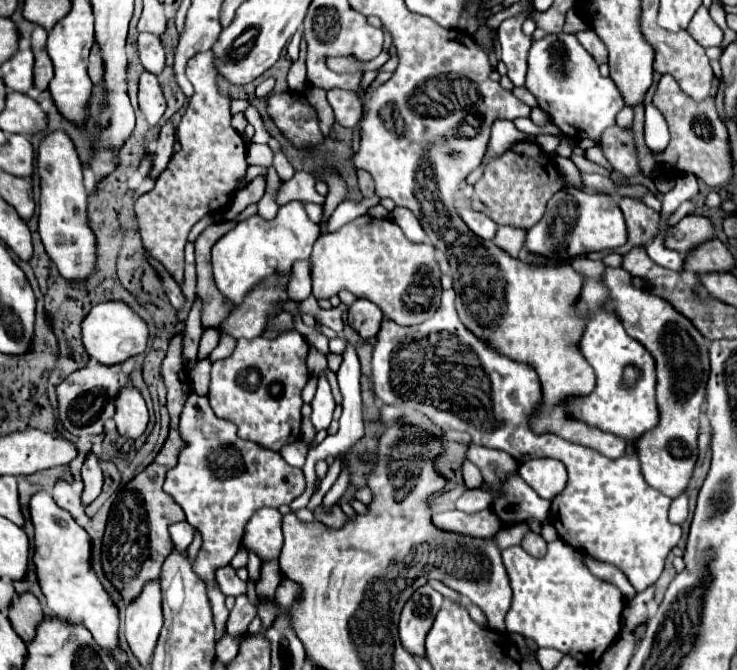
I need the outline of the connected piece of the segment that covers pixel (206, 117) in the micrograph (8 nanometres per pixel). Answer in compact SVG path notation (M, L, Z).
M204 52L200 56L194 56L188 62L186 68L186 76L194 86L194 96L190 98L190 104L180 120L180 124L176 126L176 136L180 142L180 150L172 156L168 168L160 174L160 178L156 180L156 186L144 194L142 198L136 200L134 212L136 212L136 224L144 242L144 248L164 264L164 268L172 274L172 278L181 286L184 282L184 246L186 246L186 238L188 232L192 230L192 226L202 220L206 214L210 212L218 212L220 208L226 208L232 194L230 192L238 192L240 190L240 182L246 176L246 144L242 140L242 136L230 126L230 100L218 92L216 86L216 70L212 68L212 52Z

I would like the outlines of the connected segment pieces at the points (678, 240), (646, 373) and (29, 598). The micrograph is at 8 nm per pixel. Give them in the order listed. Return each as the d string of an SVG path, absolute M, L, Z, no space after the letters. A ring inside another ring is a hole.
M686 216L674 228L668 230L664 246L670 250L686 254L710 238L714 238L714 228L712 228L710 218Z
M580 256L572 260L572 268L576 268L576 272L580 272L586 278L584 290L578 300L580 312L588 314L586 332L580 340L580 350L596 372L596 388L586 398L572 398L568 402L568 414L572 418L584 420L590 426L600 426L606 432L622 436L624 440L640 438L646 430L658 424L658 408L656 408L656 398L654 398L656 370L652 364L652 356L648 356L648 352L644 352L644 348L640 348L640 344L636 344L636 340L632 340L624 332L620 318L602 310L602 304L608 296L608 290L602 284L604 264L600 260L590 260L586 256ZM628 366L634 366L640 372L636 384L632 386L624 384L624 368Z
M30 592L20 594L18 600L12 602L8 608L8 618L12 622L12 628L24 642L32 640L32 636L36 634L36 624L42 620L42 616L44 612L40 608L40 602Z

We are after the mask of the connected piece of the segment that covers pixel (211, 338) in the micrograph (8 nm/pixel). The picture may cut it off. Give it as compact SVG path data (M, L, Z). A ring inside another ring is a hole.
M210 328L208 332L202 334L200 348L198 348L198 360L208 358L216 346L218 346L218 330L216 328Z

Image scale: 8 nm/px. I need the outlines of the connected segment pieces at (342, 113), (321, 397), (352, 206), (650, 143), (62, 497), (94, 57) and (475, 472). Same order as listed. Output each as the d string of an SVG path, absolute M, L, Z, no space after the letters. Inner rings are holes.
M332 88L328 90L328 102L334 110L334 120L344 126L344 128L356 128L362 108L360 108L360 100L356 98L356 94L346 92L346 90L338 90Z
M324 372L318 376L318 390L316 390L316 396L314 396L310 406L312 406L310 420L312 420L314 430L316 432L326 430L332 422L332 412L334 412L336 403L332 392L330 392L330 384L328 384L328 378L326 378Z
M378 196L364 198L364 206L360 206L356 200L352 200L352 202L340 202L330 217L327 232L337 231L344 224L350 222L350 220L366 214L376 204L380 204L380 198Z
M651 103L645 106L644 118L646 145L652 151L663 151L668 146L668 142L670 142L670 134L662 112Z
M58 480L56 486L54 486L54 490L52 490L52 496L54 496L56 504L58 504L60 508L66 508L74 518L84 516L84 508L82 508L82 504L80 504L80 496L74 494L74 490L72 490L72 486L70 486L68 482Z
M92 46L92 52L90 52L90 58L88 58L88 76L92 80L92 84L100 86L102 84L102 62L100 62L100 50L98 46Z
M466 460L466 462L462 464L462 472L464 472L464 482L466 482L468 488L480 488L480 486L482 486L484 478L482 478L478 466L474 466L470 460Z

